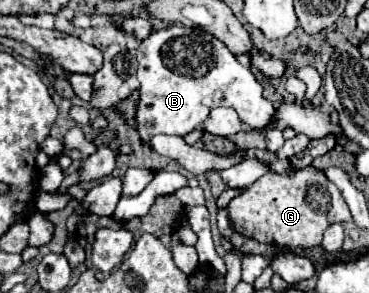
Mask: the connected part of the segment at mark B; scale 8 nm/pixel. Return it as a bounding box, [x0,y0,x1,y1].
[137,25,275,147]

